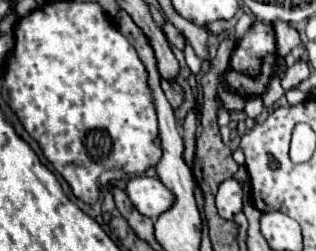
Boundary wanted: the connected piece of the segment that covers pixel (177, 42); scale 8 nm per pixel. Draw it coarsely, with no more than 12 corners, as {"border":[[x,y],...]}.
{"border":[[167,22],[163,32],[173,46],[185,50],[185,36]]}

